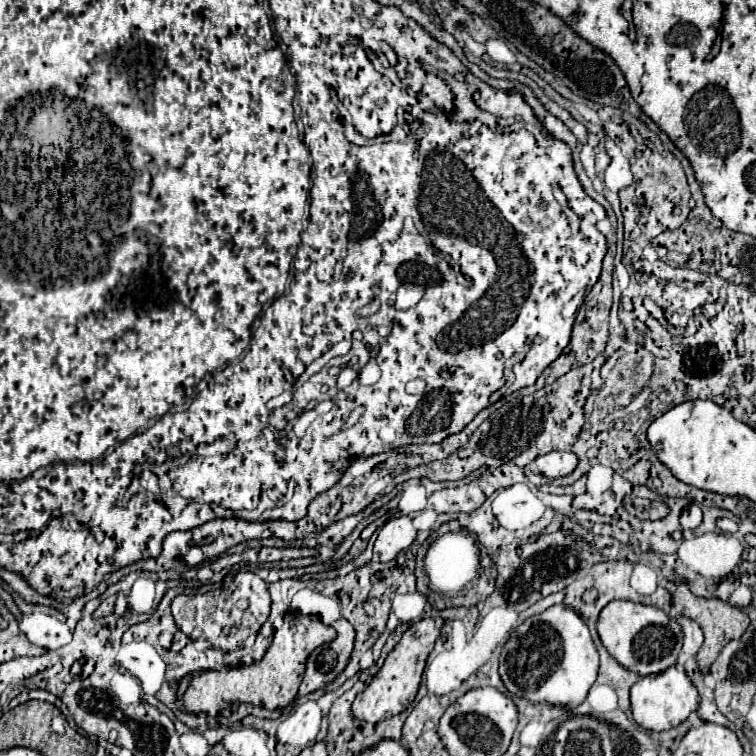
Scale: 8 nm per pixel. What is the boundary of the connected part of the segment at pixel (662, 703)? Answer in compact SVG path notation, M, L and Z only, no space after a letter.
M676 666L660 672L640 678L632 690L630 690L630 704L632 704L632 716L634 720L644 728L652 732L670 730L678 724L682 724L700 704L700 696L696 692L696 686L688 678L684 670L678 670Z

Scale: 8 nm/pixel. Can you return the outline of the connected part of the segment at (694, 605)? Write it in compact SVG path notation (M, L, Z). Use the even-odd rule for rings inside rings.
M678 584L678 590L674 594L674 604L678 608L682 608L682 614L696 620L700 624L700 628L704 630L704 644L702 648L698 650L698 666L700 666L700 672L706 674L710 670L710 664L716 660L720 648L730 642L732 638L740 638L748 624L750 624L750 618L746 612L742 612L740 608L724 602L724 600L718 600L718 598L698 598L690 592L690 588L686 584Z

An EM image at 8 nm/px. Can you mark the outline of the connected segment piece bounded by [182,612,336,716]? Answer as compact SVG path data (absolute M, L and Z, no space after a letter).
M288 612L284 616L284 624L274 632L272 644L260 662L238 668L222 668L208 670L192 678L188 690L182 696L184 710L192 714L208 714L216 716L222 708L232 706L232 702L250 702L256 706L264 706L268 710L286 708L296 698L298 686L302 682L306 660L318 646L332 642L336 638L336 630L332 626L322 624L316 616L302 616L298 612Z

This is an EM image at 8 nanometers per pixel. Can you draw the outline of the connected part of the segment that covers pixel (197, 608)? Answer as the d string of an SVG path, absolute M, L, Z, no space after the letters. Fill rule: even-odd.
M238 572L238 576L234 576L230 584L218 590L194 596L176 596L170 608L176 626L186 636L190 636L192 640L204 638L212 648L220 652L234 652L248 642L254 642L254 638L258 636L262 624L270 614L270 594L268 584L260 576L256 576L254 572Z

